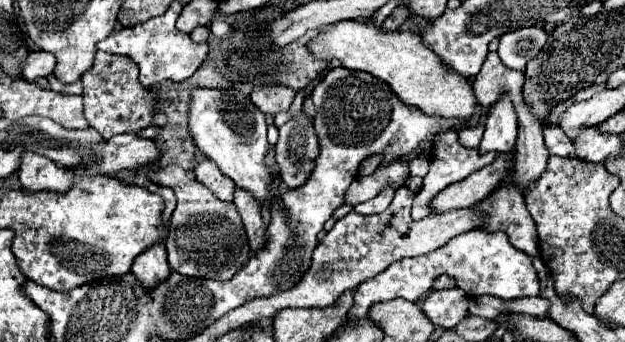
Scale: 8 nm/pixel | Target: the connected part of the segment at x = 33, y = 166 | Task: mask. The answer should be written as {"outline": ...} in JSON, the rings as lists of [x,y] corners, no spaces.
{"outline":[[[27,153],[21,159],[19,179],[29,191],[55,191],[67,193],[73,187],[73,173],[51,163],[51,159],[43,159],[41,155]]]}

